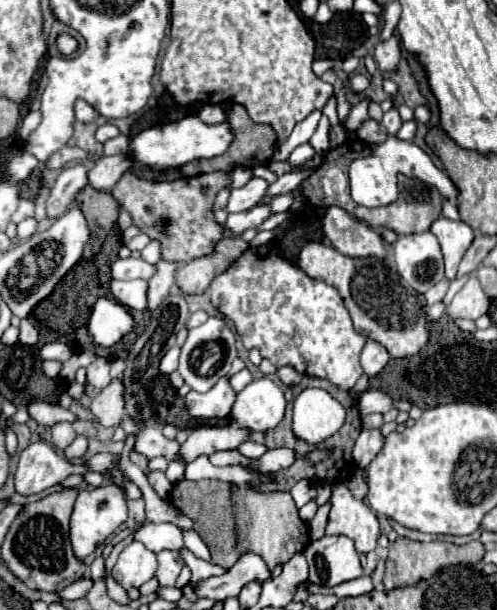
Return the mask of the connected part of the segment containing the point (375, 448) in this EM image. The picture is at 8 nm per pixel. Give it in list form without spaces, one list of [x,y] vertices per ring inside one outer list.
[[[362,429],[351,455],[353,455],[355,463],[361,469],[365,469],[371,463],[371,459],[375,457],[375,453],[379,453],[381,447],[383,447],[383,435],[379,433],[379,429]]]

